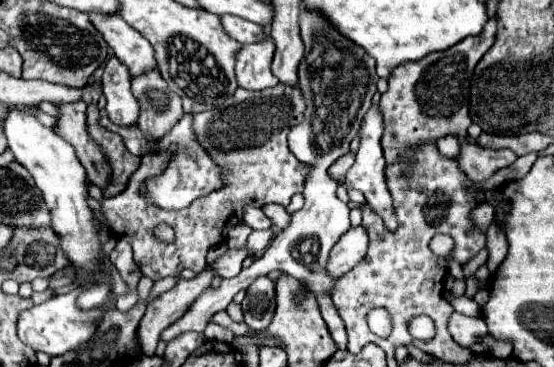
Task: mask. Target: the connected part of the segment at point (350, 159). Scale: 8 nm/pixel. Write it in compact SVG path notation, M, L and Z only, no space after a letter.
M347 152L347 154L341 156L335 164L331 164L331 170L327 170L327 172L329 172L329 176L331 176L337 184L343 184L345 174L347 174L347 170L351 168L353 162L355 162L355 154L353 154L353 152Z

